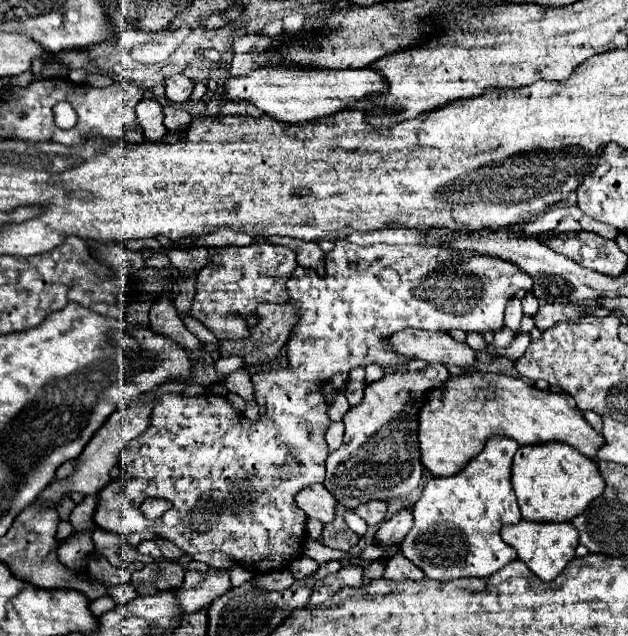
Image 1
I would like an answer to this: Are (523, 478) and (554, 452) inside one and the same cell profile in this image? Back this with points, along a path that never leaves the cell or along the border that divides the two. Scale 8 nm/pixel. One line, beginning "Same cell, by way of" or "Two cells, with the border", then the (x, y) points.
Same cell, by way of (521, 474), (546, 461)

